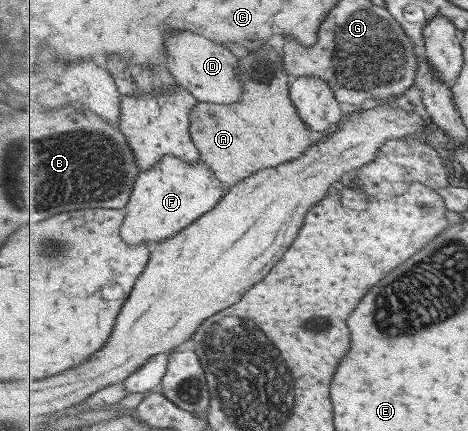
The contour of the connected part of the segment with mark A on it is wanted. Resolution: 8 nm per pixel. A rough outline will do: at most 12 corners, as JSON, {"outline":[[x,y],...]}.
{"outline":[[271,44],[241,58],[241,102],[198,102],[191,134],[227,190],[317,136]]}

